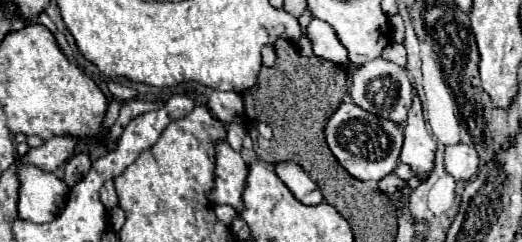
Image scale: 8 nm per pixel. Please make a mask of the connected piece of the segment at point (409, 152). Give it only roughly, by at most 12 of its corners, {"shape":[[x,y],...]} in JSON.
{"shape":[[419,96],[409,110],[399,162],[425,180],[437,142],[427,132]]}

